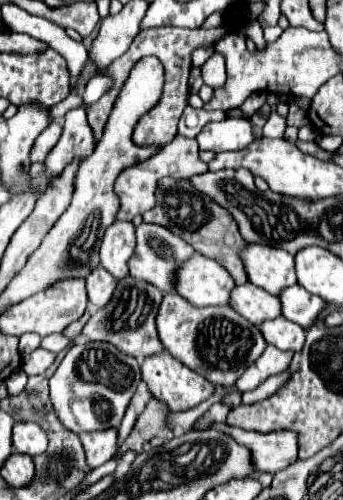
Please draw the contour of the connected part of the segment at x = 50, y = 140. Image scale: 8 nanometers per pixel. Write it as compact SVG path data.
M58 117L52 120L51 124L38 135L32 147L32 161L44 161L46 155L52 151L52 147L58 143L62 133L64 117Z

